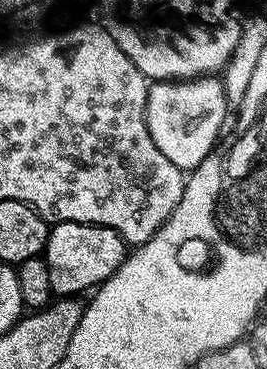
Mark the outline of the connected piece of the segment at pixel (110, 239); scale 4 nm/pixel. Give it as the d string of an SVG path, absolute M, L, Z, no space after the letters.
M59 221L50 228L45 244L43 258L50 273L50 287L57 295L81 295L84 289L96 290L116 269L125 262L127 246L125 241L111 227L106 225L88 225L74 221Z

